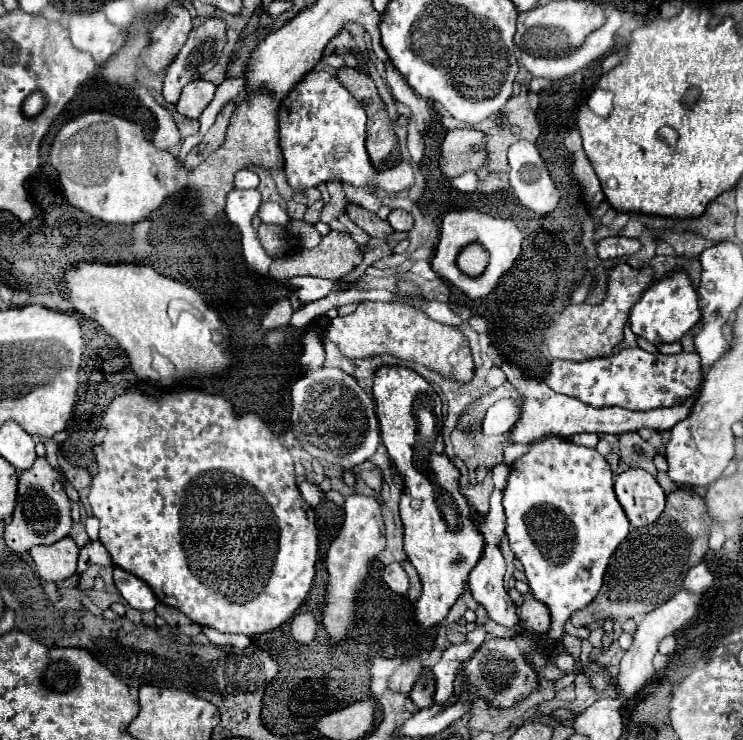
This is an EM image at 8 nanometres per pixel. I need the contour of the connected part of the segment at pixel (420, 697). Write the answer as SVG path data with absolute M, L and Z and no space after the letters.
M430 678L426 682L416 684L412 688L412 692L410 692L410 696L412 696L412 700L414 700L414 704L418 708L424 708L424 706L432 704L432 694L434 694L434 686L432 686L432 680Z

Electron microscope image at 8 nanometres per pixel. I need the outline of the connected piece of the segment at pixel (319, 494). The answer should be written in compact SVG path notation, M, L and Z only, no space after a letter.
M302 482L300 486L300 494L302 494L302 498L310 504L310 506L316 506L322 498L324 498L324 492L318 488L318 486L314 486L314 484L310 484L310 482Z

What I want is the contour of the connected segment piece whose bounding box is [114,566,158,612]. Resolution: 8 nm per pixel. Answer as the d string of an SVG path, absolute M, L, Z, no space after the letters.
M114 568L114 584L120 590L122 598L136 610L144 612L144 610L154 610L154 606L158 604L154 592L150 590L150 586L140 580L138 576L132 576L130 572L124 572L122 568Z

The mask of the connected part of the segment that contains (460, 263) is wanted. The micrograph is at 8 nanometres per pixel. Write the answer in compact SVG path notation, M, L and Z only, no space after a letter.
M476 242L462 248L462 252L458 254L458 260L456 260L456 266L460 268L460 272L464 272L468 276L480 276L484 272L486 264L488 264L488 252L484 252L484 248Z

